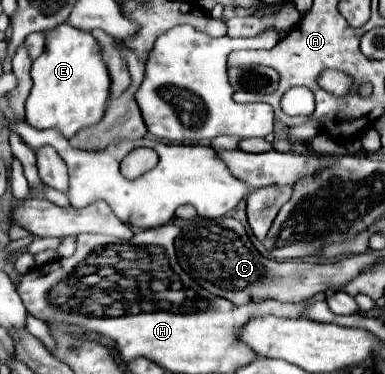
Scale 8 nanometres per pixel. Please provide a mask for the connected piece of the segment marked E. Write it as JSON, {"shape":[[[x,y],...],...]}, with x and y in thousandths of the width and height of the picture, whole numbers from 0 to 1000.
{"shape":[[[174,61],[122,83],[117,136],[81,179],[86,233],[65,270],[65,324],[91,345],[153,345],[169,372],[184,372],[205,345],[247,334],[283,259],[283,195],[262,163],[257,115],[236,88],[216,88]]]}

